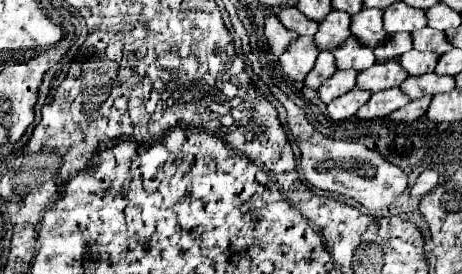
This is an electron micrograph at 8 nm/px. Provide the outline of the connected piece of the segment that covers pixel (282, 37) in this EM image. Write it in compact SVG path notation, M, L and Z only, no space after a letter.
M268 16L268 18L266 18L264 34L266 34L268 44L270 44L270 48L272 48L272 52L274 52L276 56L280 56L280 54L288 48L288 44L298 38L298 34L286 30L276 16Z

